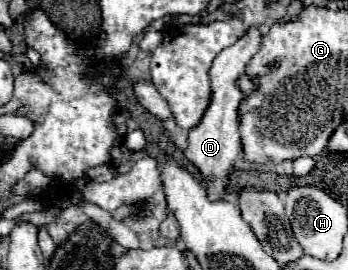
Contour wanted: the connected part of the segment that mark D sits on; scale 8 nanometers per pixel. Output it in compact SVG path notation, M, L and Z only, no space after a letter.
M250 26L238 42L234 42L232 46L228 46L226 50L222 50L216 56L216 60L210 68L210 80L212 80L210 106L204 112L200 124L196 128L192 128L188 134L188 146L184 150L184 156L208 178L208 180L204 180L202 186L206 188L206 194L210 196L210 200L224 200L230 194L228 180L234 170L234 162L240 154L238 104L240 104L242 92L238 92L238 78L244 74L244 68L250 62L250 58L258 52L260 42L262 42L260 30L256 26Z

